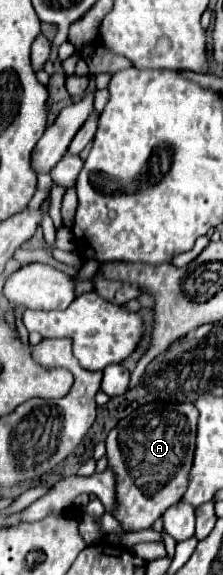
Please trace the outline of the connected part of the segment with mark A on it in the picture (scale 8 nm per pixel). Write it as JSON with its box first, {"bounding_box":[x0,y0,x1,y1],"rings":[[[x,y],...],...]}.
{"bounding_box":[106,402,198,532],"rings":[[[190,402],[182,404],[144,404],[126,418],[122,418],[116,428],[110,430],[106,438],[106,458],[108,466],[116,478],[116,506],[112,516],[120,522],[122,532],[138,532],[150,528],[172,504],[180,502],[188,488],[188,474],[196,450],[196,420],[198,410]]]}

